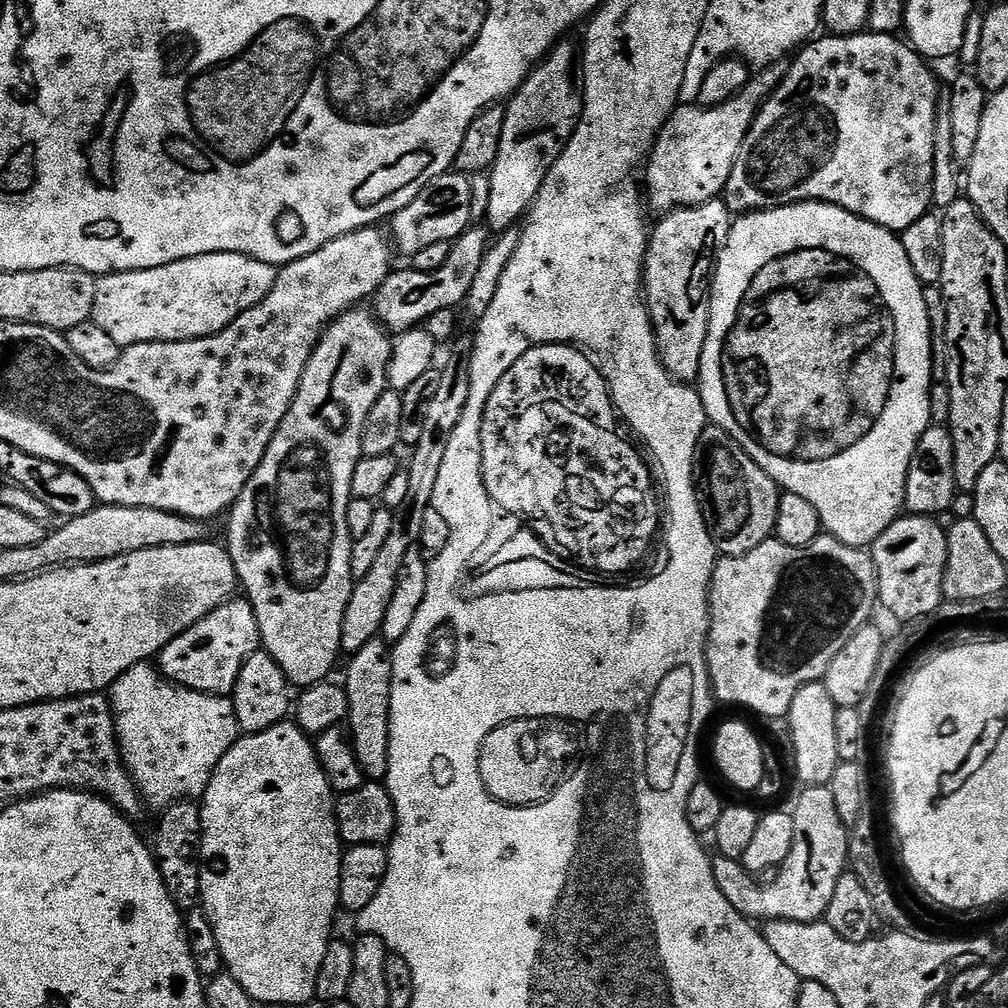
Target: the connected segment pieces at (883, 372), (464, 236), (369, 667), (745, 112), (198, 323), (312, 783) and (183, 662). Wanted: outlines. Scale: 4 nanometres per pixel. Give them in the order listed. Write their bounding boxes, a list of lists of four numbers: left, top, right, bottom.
[[698,200,934,549],[374,227,490,334],[342,639,392,781],[643,63,785,214],[91,252,279,350],[200,722,346,1005],[158,598,261,696]]

